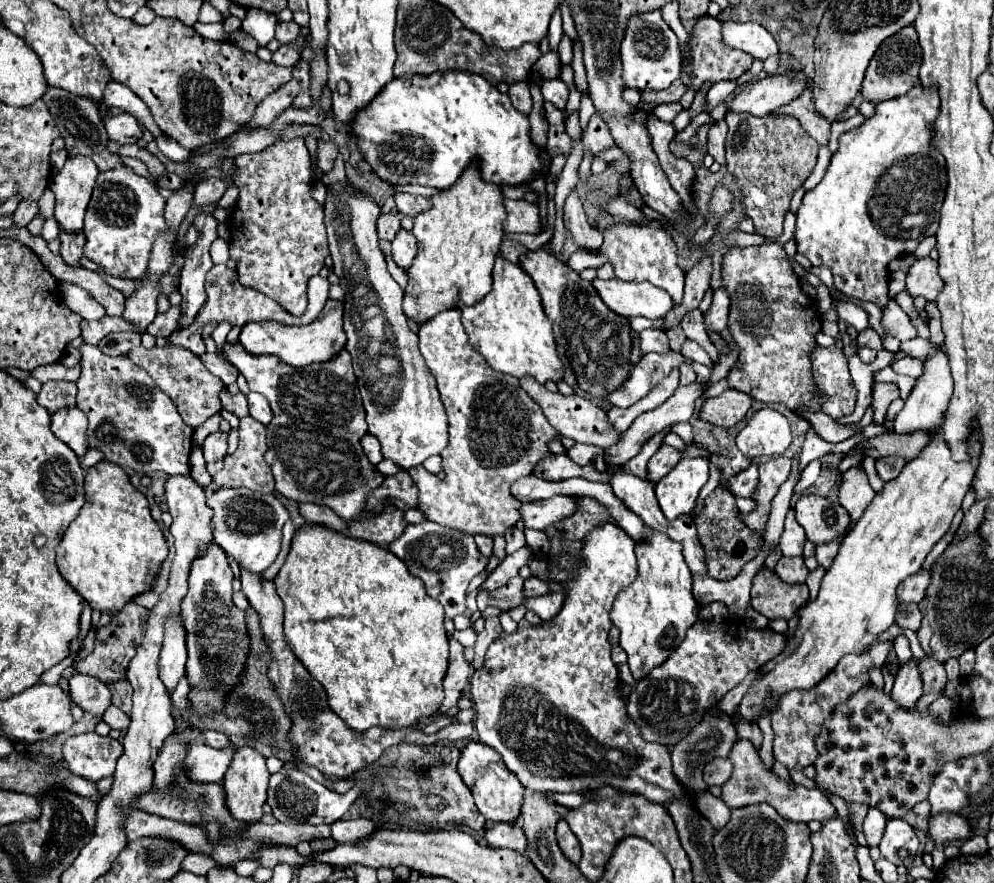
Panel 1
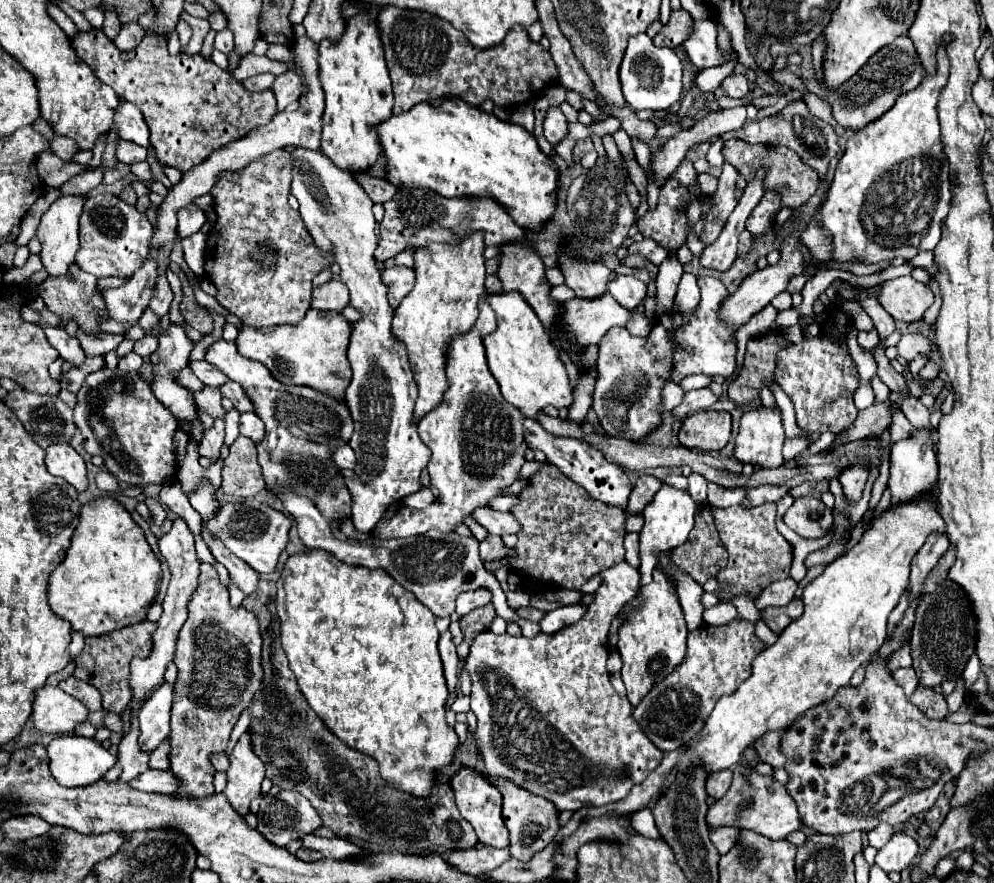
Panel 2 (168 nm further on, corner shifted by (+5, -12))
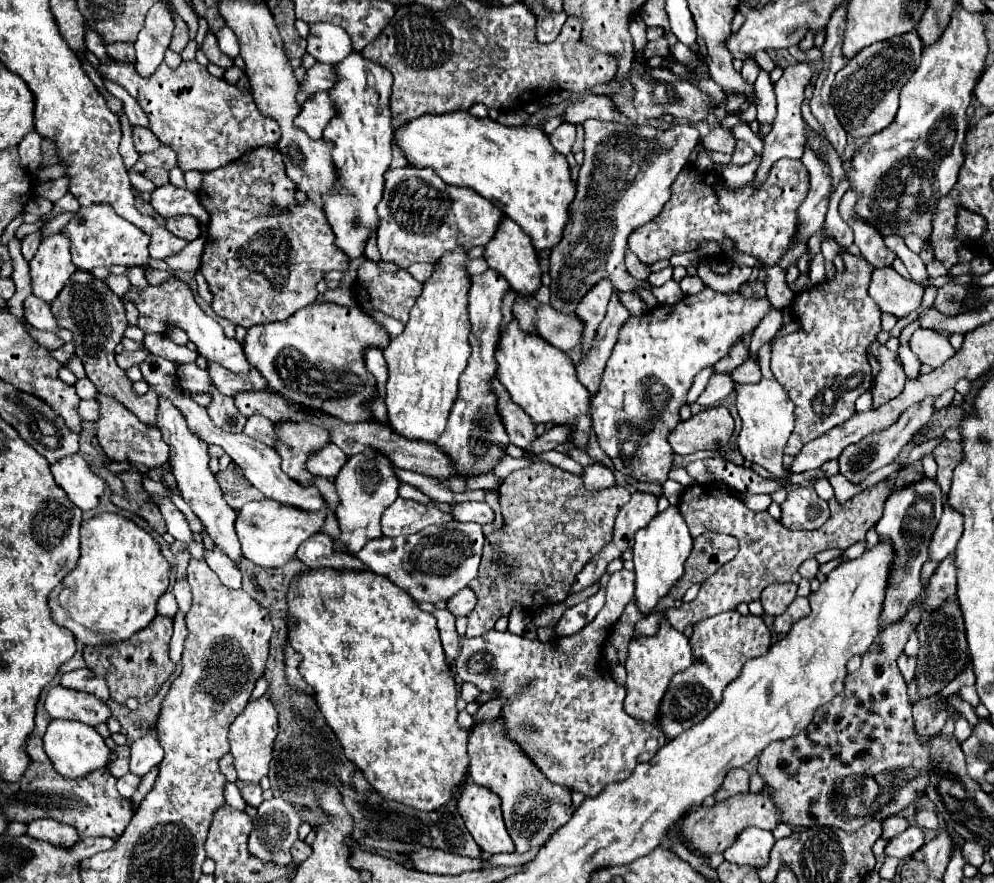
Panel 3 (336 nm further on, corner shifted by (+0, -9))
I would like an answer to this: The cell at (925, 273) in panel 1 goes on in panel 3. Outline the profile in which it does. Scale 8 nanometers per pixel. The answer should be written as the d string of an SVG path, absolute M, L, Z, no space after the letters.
M879 268L871 274L869 296L877 302L879 310L903 318L915 312L921 304L925 288L917 282L905 280L893 268Z

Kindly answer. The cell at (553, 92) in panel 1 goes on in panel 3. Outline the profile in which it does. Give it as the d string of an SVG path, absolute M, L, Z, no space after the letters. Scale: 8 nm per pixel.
M561 124L561 126L549 136L549 140L551 140L551 144L553 144L553 148L555 148L557 152L561 152L563 156L567 156L567 154L571 152L573 142L575 142L575 126L571 126L571 124Z

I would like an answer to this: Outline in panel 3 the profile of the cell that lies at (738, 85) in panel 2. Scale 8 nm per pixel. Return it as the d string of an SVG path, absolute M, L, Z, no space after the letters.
M745 60L743 62L743 68L741 68L741 76L747 80L747 82L755 82L757 80L757 74L759 74L759 66L755 64L755 62L751 62L751 60Z

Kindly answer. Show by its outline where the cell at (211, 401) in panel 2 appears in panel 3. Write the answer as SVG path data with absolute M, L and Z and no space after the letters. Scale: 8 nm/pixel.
M195 362L191 364L179 364L179 384L183 384L183 390L187 392L207 392L209 390L209 374L201 370Z

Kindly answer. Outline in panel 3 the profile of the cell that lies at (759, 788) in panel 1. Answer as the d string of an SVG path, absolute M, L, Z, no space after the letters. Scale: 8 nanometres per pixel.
M761 790L759 794L747 792L747 794L733 796L725 802L717 802L713 808L701 806L683 818L677 838L691 850L699 850L705 856L711 856L715 852L725 852L737 840L737 836L743 832L743 828L757 826L763 830L773 830L779 824L779 810L775 808L775 804L769 800L767 794L769 792L765 792L765 790Z

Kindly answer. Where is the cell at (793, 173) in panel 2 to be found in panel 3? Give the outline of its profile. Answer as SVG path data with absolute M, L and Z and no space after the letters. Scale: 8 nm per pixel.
M715 126L705 138L701 138L701 144L705 150L711 152L723 152L723 154L731 154L735 148L735 138L731 136L731 130L725 126Z

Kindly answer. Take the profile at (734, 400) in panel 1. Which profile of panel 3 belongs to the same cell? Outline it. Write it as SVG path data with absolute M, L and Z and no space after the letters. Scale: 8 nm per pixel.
M707 408L685 422L679 422L669 436L675 454L687 456L697 450L719 450L733 434L733 418L727 408Z

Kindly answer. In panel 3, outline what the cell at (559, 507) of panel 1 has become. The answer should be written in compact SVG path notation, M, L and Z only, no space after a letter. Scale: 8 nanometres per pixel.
M463 502L463 504L453 504L451 516L461 522L477 522L477 524L489 524L493 522L495 514L489 508L487 502Z

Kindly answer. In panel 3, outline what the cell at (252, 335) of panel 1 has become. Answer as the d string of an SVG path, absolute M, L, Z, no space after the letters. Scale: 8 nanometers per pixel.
M315 302L307 308L301 308L285 322L251 326L245 336L243 352L247 356L247 362L265 376L269 386L287 400L311 410L321 410L343 422L369 422L371 412L367 412L367 400L375 396L375 376L367 372L363 364L363 352L367 348L383 350L389 342L391 338L387 330L371 316L367 316L361 308L347 308L331 302Z

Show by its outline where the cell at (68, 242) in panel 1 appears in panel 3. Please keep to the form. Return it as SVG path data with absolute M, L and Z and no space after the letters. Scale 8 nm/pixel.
M77 270L71 276L71 280L65 284L63 292L59 292L55 302L51 304L51 312L57 318L59 328L67 328L73 332L75 354L81 358L87 378L95 384L97 392L115 396L115 400L119 400L125 408L129 408L129 412L133 412L139 420L143 420L143 424L151 424L157 428L157 416L155 416L155 408L159 404L157 394L153 394L153 388L149 387L147 394L137 396L135 390L131 388L133 382L115 364L113 348L121 342L123 332L127 328L123 300L117 294L113 294L103 280L93 278L89 272Z

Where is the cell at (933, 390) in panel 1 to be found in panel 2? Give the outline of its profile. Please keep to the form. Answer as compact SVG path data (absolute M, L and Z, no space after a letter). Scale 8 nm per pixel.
M912 429L912 433L906 439L900 439L892 445L890 479L888 479L892 503L904 503L924 495L926 491L934 491L936 479L938 479L938 461L930 429Z

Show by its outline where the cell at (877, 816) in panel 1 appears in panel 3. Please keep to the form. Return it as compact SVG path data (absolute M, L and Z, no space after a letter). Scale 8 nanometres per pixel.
M889 816L883 820L883 838L893 838L897 834L901 834L903 830L907 830L909 822L907 818L901 818L901 816Z

